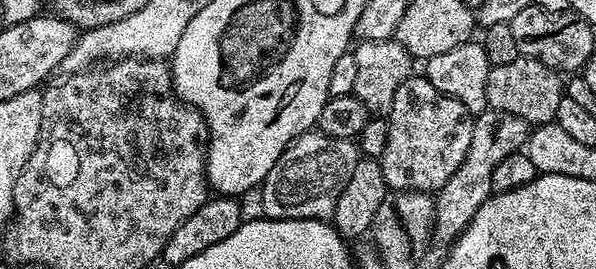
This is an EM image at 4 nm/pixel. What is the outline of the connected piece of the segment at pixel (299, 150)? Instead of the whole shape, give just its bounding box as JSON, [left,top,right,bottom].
[261,130,358,221]

